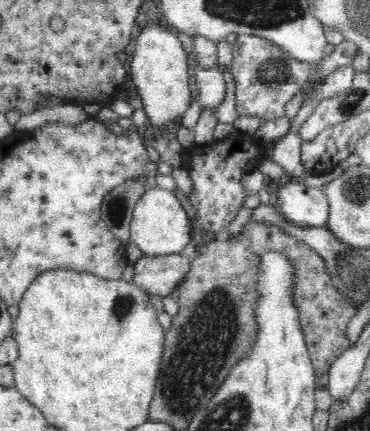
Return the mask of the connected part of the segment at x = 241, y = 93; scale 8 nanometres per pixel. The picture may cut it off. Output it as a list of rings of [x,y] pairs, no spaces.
[[[251,35],[238,36],[232,56],[237,114],[263,118],[265,121],[283,114],[286,103],[306,81],[310,68],[310,64],[298,61],[273,42]]]

